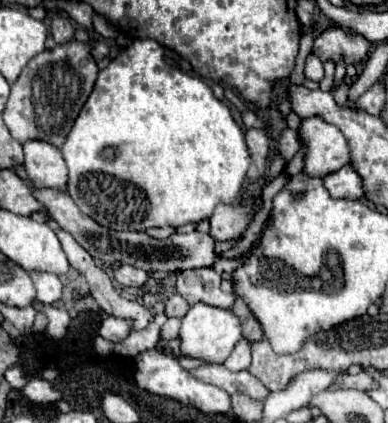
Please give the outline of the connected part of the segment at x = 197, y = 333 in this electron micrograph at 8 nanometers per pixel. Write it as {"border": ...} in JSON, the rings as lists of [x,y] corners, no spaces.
{"border":[[[196,303],[196,305],[190,307],[186,317],[182,319],[182,327],[180,327],[180,335],[178,335],[182,355],[188,357],[188,359],[200,359],[208,365],[224,363],[228,359],[230,351],[234,349],[234,345],[242,339],[240,329],[242,329],[242,325],[234,317],[232,311],[210,307],[210,305],[204,305],[204,303]]]}

